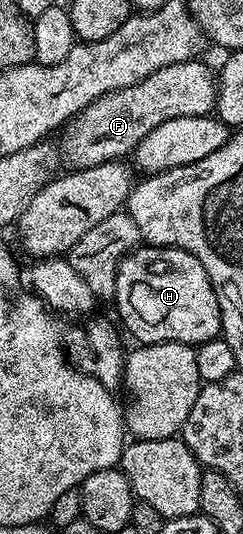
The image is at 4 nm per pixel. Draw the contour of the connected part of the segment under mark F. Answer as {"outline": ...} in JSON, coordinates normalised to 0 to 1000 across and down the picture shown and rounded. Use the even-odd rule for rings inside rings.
{"outline":[[[831,110],[728,116],[613,139],[547,161],[465,169],[350,199],[255,242],[259,264],[239,264],[263,309],[296,316],[379,315],[416,303],[506,300],[551,287],[556,277],[621,243],[712,221],[848,217],[885,200],[893,142]]]}

